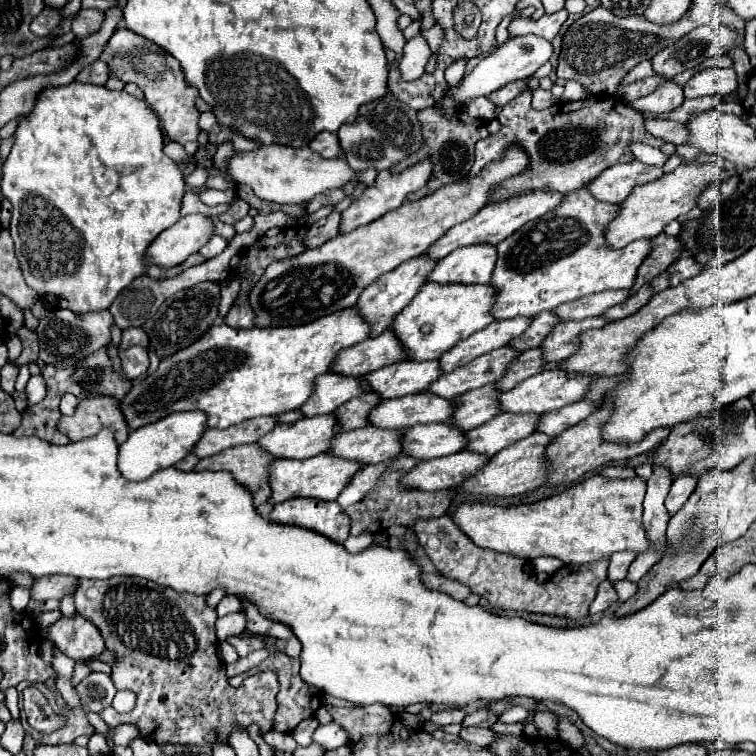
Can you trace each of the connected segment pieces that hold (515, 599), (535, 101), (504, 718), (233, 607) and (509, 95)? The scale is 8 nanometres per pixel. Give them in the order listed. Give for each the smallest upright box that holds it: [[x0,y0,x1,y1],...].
[[410,516,610,620],[532,88,556,110],[500,704,528,724],[216,596,242,618],[496,80,526,104]]

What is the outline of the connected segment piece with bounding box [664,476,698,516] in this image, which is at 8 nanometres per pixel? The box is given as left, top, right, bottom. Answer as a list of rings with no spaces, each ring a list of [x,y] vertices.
[[[680,476],[680,478],[676,478],[676,480],[672,482],[670,494],[668,494],[666,502],[664,502],[670,516],[674,516],[674,514],[684,506],[684,502],[692,496],[692,492],[696,490],[696,482],[698,482],[698,480],[692,478],[692,476]]]

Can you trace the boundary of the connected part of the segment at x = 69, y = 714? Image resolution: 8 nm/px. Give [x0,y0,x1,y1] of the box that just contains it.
[16,681,96,744]

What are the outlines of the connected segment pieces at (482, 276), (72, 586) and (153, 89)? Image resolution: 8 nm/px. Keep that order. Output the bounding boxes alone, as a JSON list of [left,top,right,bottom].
[[428,246,496,284],[30,576,76,600],[100,28,200,156]]

